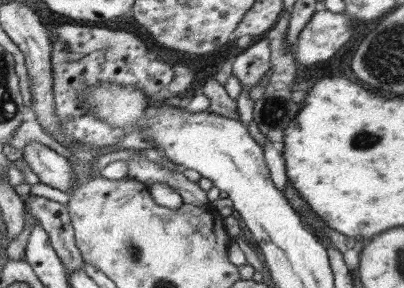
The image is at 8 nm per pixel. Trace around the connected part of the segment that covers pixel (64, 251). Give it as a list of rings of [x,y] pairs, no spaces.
[[[29,193],[24,198],[27,212],[38,220],[42,230],[46,232],[50,246],[56,251],[63,267],[70,272],[82,270],[83,261],[75,245],[66,206]]]

